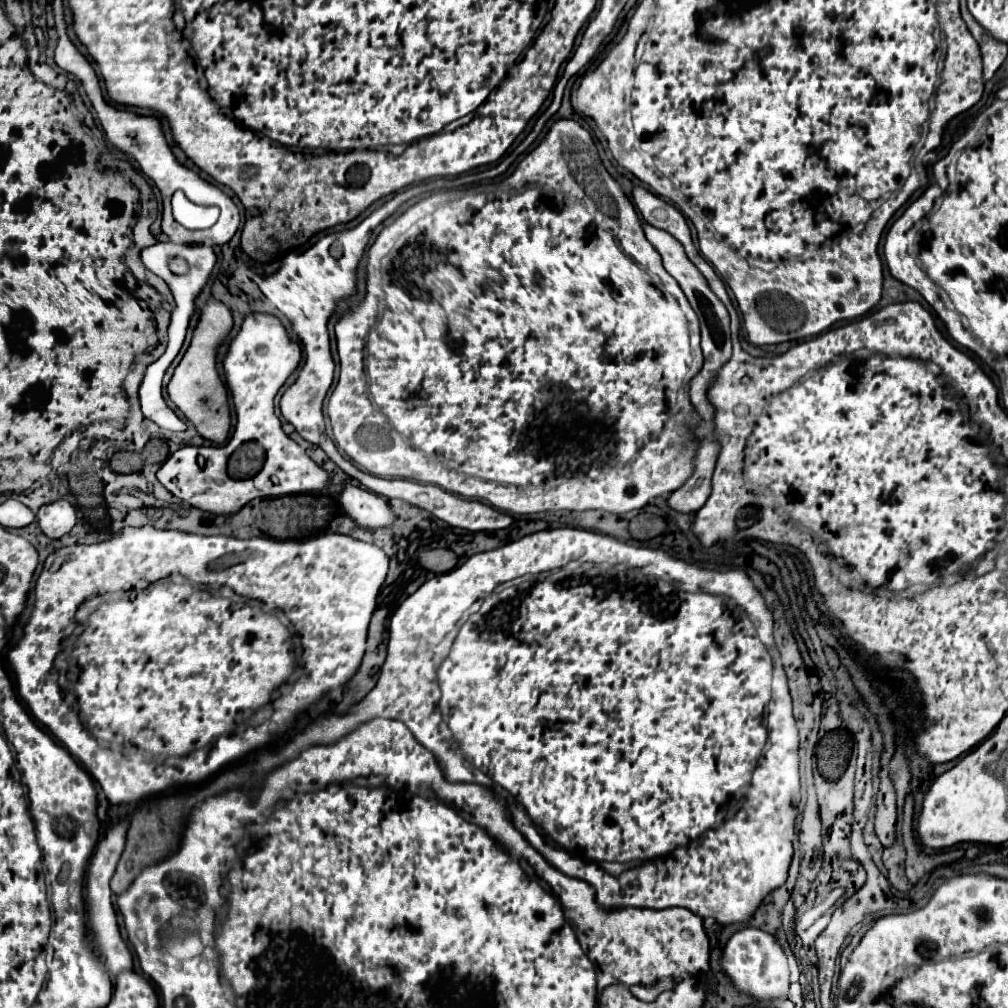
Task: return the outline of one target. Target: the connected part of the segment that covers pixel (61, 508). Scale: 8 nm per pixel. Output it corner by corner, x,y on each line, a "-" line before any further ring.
61,499
55,503
43,505
37,513
37,523
49,539
61,539
77,523
77,511
69,501

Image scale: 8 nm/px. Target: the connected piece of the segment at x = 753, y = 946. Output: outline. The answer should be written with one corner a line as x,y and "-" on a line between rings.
745,927
737,931
729,943
723,949
721,967
725,969
731,983
737,987
737,991
751,995
755,999
779,999
781,995
787,995
789,989
789,967
787,957
777,943
777,939
757,927

